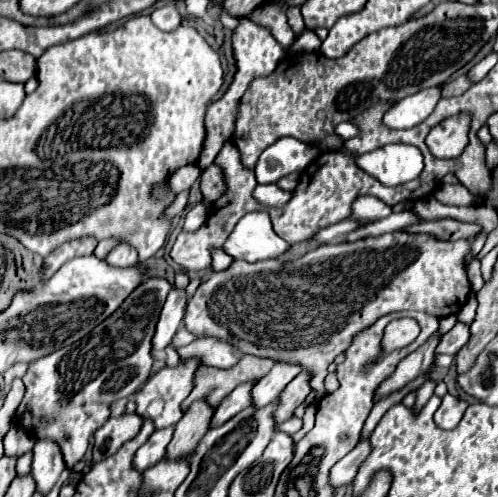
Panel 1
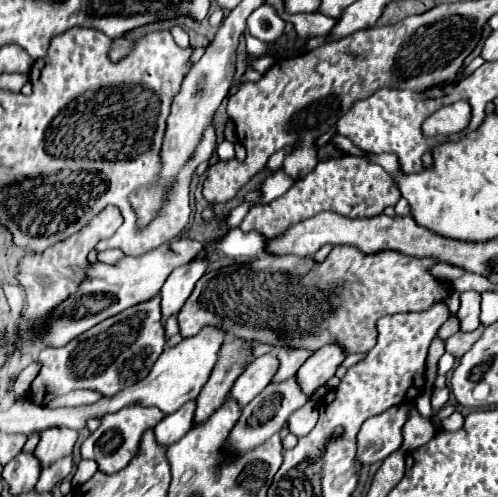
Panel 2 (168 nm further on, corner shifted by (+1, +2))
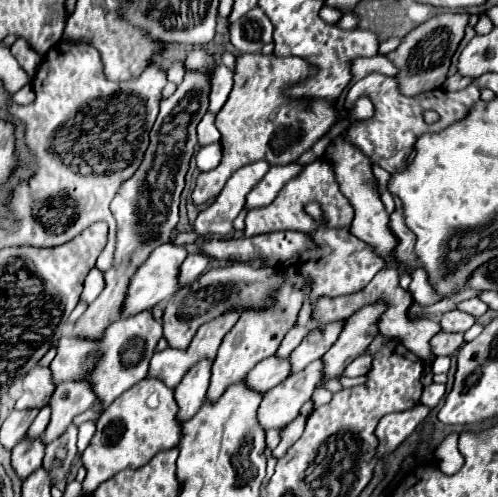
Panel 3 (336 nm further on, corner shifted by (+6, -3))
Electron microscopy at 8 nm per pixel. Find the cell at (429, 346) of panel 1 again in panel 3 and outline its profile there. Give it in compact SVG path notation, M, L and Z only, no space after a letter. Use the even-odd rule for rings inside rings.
M452 310L452 312L446 312L442 314L440 318L440 326L444 332L466 332L476 320L466 314L466 312L460 312L460 310Z

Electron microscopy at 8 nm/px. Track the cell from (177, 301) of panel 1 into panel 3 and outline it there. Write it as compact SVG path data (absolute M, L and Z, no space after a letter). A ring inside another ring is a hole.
M188 254L186 260L180 266L180 274L178 274L178 286L184 288L188 284L192 284L200 274L204 274L208 266L208 258L204 254Z

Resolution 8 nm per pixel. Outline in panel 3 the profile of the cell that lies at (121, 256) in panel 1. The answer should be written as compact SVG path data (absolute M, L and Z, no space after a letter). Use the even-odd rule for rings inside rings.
M94 266L94 268L90 270L90 274L86 276L86 284L84 284L82 300L86 300L86 302L94 302L102 290L104 290L104 272L98 270L98 268Z

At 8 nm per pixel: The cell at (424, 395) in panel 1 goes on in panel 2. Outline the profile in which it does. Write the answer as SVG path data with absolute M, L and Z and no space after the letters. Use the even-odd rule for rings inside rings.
M415 409L411 411L413 415L407 419L405 427L403 427L403 445L401 449L407 453L407 451L413 451L413 449L419 449L421 445L429 443L435 435L435 429L431 425L429 419L421 417Z

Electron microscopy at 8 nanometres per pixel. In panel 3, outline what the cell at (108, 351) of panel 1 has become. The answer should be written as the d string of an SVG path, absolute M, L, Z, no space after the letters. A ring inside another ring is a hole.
M150 310L120 318L106 328L102 338L64 338L56 344L56 356L50 364L54 386L60 382L78 382L84 380L92 386L102 408L112 404L126 388L132 388L148 374L150 358L156 352L156 344L162 338L162 326L152 318Z

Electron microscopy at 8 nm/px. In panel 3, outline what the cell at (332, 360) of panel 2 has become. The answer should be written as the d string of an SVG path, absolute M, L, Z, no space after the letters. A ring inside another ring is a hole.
M384 302L360 308L350 320L344 322L344 328L338 336L338 340L332 344L332 348L322 356L322 380L338 378L344 368L358 358L362 352L366 352L370 340L374 338L374 332L378 332L378 316L386 310Z

